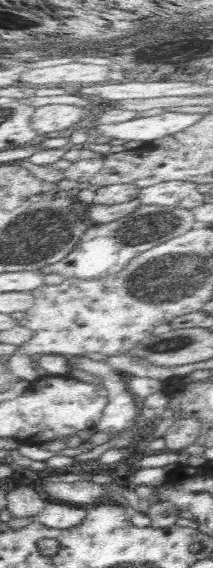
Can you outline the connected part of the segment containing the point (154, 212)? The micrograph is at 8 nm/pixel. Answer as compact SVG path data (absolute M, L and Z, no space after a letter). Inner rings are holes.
M140 205L132 214L117 218L110 224L100 224L87 228L76 247L59 262L40 268L38 271L46 274L61 274L67 278L78 280L94 280L122 270L137 254L150 250L167 238L186 234L196 225L192 209L167 208L159 206ZM168 234L168 236L166 236Z

